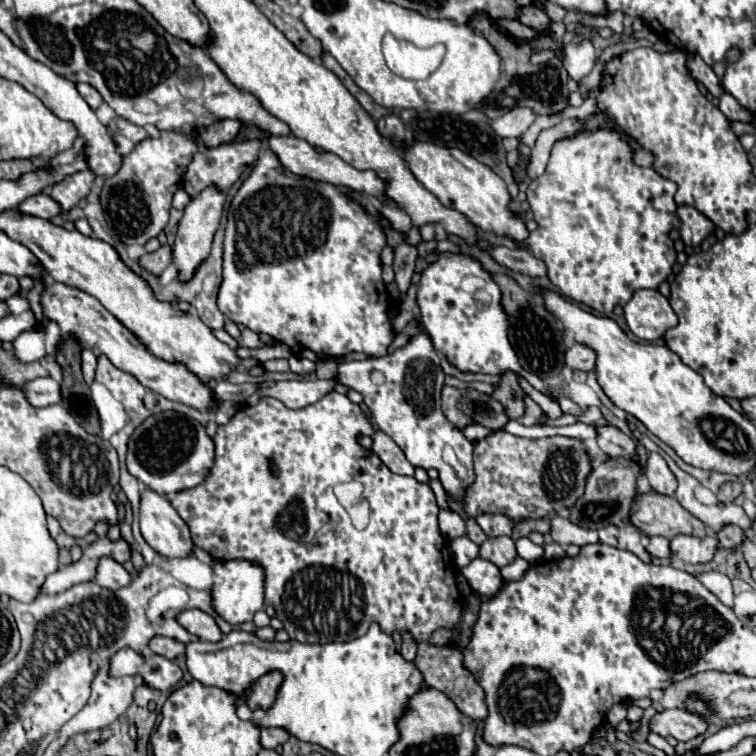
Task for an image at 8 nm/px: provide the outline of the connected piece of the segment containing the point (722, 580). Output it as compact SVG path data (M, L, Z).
M711 571L701 573L698 575L698 579L707 589L714 591L724 605L728 605L728 607L732 605L732 597L734 597L732 583L730 583L730 579L725 574Z

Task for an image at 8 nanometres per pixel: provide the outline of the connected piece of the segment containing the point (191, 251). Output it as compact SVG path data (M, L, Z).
M210 185L208 189L200 191L196 197L192 197L188 207L184 209L184 217L180 219L180 225L178 225L176 243L172 247L174 249L174 261L178 265L182 281L188 281L192 277L194 269L200 265L200 261L204 261L208 257L212 237L214 237L214 233L218 229L218 223L220 223L220 217L222 217L224 199L226 199L226 193L216 189L216 185Z

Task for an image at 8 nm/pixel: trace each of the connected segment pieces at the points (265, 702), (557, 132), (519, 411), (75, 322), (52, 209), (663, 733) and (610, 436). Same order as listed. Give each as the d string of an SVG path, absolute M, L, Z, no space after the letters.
M276 669L260 677L260 681L252 685L252 689L246 689L246 705L258 709L270 709L272 701L276 701L276 689L280 689L280 681L284 681L284 675Z
M574 119L572 123L566 123L562 127L550 127L550 129L544 129L540 131L534 147L530 149L530 163L528 163L528 179L536 179L544 173L546 169L546 163L548 163L548 157L550 157L550 149L554 145L556 139L562 139L566 135L572 135L576 131L580 131L582 127L582 121Z
M512 371L502 375L502 381L498 385L498 389L494 391L494 399L498 399L504 407L510 419L518 419L524 415L524 389L520 387L516 375Z
M50 283L42 297L42 309L44 315L52 321L56 321L62 329L62 333L70 333L76 335L82 345L90 345L96 347L100 353L104 353L114 367L134 375L144 387L148 387L150 391L170 399L170 401L180 401L184 405L196 407L200 411L214 411L216 409L216 401L214 401L214 393L210 387L206 387L196 375L192 375L182 363L166 363L162 359L156 359L154 355L150 355L144 345L124 327L120 325L120 321L116 321L116 317L112 317L102 305L100 301L96 301L92 295L68 287L64 283Z
M46 193L28 197L24 203L18 205L18 211L28 213L28 215L36 215L36 217L42 217L42 219L52 219L52 217L62 215L60 205Z
M664 709L656 713L650 719L650 731L658 733L660 737L674 737L678 741L688 741L694 739L702 733L706 733L708 723L686 709Z
M596 425L596 441L604 453L610 457L620 457L620 459L638 459L636 455L636 443L632 437L622 433L614 425Z

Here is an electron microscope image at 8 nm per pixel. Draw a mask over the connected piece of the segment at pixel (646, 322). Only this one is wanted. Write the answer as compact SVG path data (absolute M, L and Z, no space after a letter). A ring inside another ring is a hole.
M638 289L624 307L624 319L630 331L638 339L646 341L660 339L670 327L676 327L678 323L668 299L658 289Z

